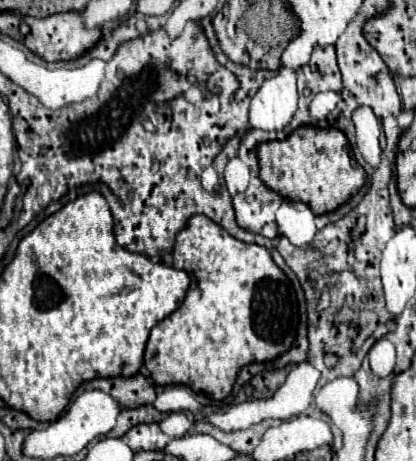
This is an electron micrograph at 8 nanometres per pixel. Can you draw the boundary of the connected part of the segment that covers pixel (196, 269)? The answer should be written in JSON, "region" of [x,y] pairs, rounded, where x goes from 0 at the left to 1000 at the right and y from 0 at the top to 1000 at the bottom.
{"region":[[[459,471],[425,505],[416,579],[459,588],[464,610],[435,666],[363,714],[344,792],[377,835],[450,835],[478,857],[536,870],[579,796],[695,761],[733,675],[637,536],[555,514],[498,471]]]}

